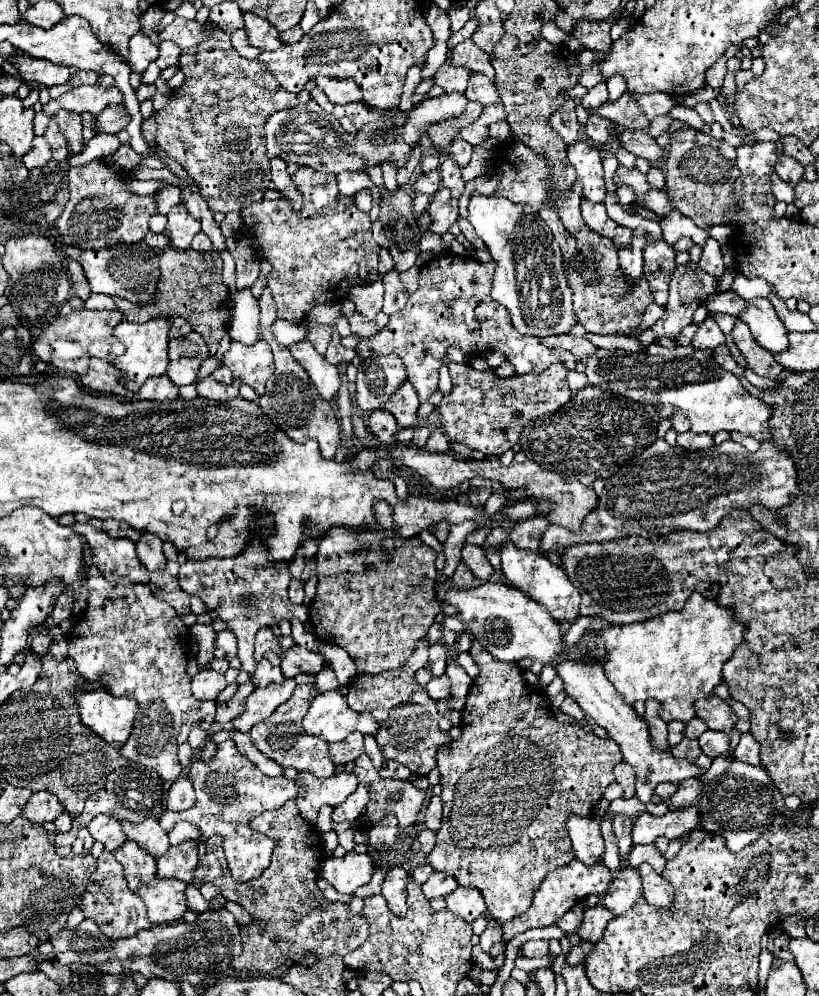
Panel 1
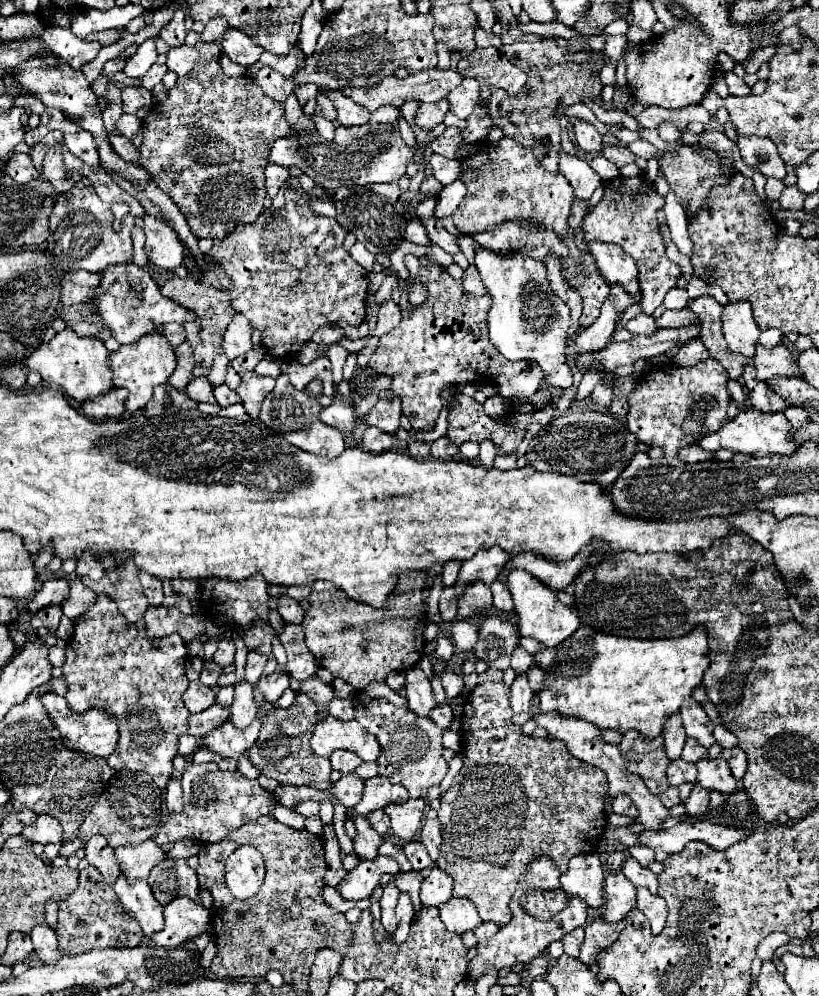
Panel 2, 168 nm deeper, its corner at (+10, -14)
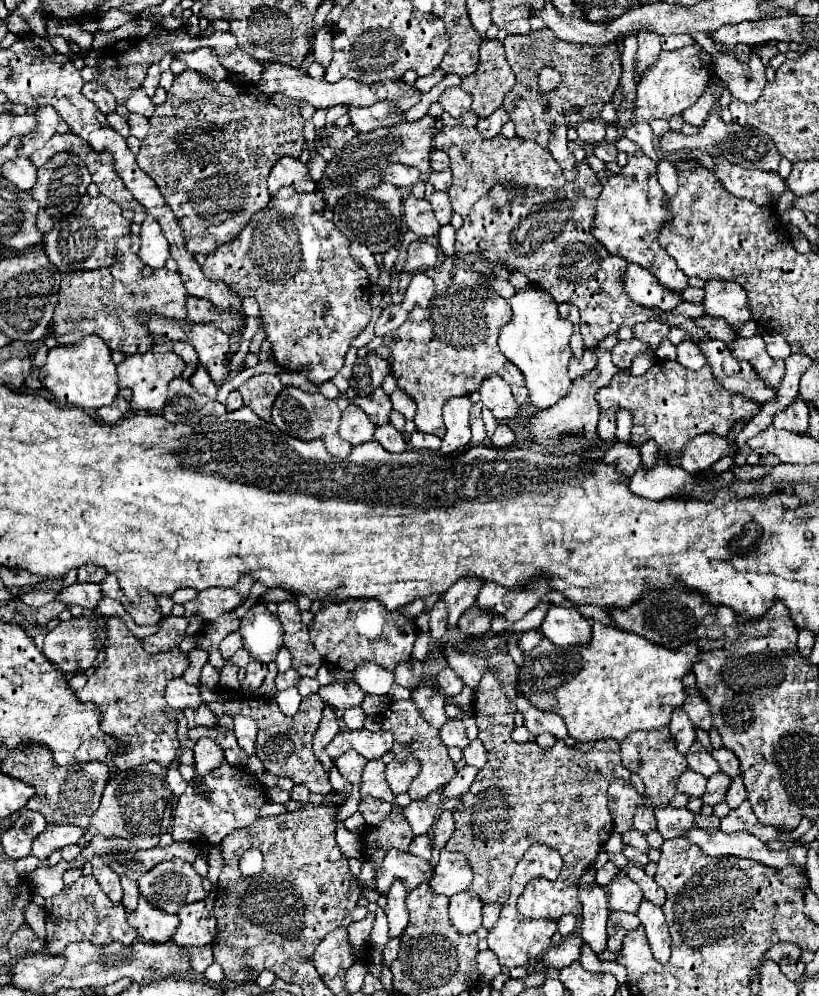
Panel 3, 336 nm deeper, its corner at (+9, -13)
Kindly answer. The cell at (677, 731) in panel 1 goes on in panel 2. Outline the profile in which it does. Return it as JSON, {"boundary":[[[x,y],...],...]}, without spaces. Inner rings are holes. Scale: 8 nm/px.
{"boundary":[[[672,716],[666,726],[664,726],[664,732],[662,732],[662,738],[664,738],[664,750],[666,750],[666,756],[670,760],[674,758],[680,758],[680,752],[682,752],[682,746],[686,742],[686,732],[684,732],[684,726],[682,726],[682,720],[680,716]]]}

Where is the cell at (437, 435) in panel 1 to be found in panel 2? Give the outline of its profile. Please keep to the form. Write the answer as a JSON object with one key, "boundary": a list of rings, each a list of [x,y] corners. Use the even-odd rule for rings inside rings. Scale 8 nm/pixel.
{"boundary":[[[446,436],[438,438],[430,446],[430,456],[432,458],[440,458],[440,460],[450,460],[450,458],[454,458],[456,452],[458,452],[458,446],[452,446],[452,442],[448,442]]]}

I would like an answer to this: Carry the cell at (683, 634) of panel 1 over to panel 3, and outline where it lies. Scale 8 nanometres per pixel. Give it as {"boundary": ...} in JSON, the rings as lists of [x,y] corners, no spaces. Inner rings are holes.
{"boundary":[[[603,623],[593,625],[591,643],[585,645],[585,649],[557,649],[557,645],[543,639],[539,647],[529,651],[531,657],[539,653],[547,659],[525,659],[525,665],[533,669],[533,673],[519,673],[517,691],[527,697],[533,707],[559,713],[565,719],[569,735],[581,743],[599,739],[615,739],[621,743],[635,731],[655,731],[669,725],[673,709],[681,707],[687,697],[681,679],[691,671],[693,661],[699,657],[695,643],[683,645],[679,649],[663,649],[645,637]]]}

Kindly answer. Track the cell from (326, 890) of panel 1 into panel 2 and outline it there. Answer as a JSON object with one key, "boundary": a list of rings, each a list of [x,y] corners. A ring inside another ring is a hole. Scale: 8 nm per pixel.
{"boundary":[[[324,886],[322,898],[324,898],[326,906],[328,906],[328,908],[332,908],[332,910],[336,910],[336,912],[346,912],[346,910],[354,908],[354,902],[348,902],[348,900],[340,898],[340,896],[338,896],[338,892],[336,892],[332,886]]]}

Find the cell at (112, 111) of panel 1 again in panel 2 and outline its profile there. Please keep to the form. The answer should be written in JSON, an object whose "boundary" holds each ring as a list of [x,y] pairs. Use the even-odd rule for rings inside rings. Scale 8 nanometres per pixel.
{"boundary":[[[122,114],[120,118],[118,118],[118,122],[114,124],[114,128],[116,128],[116,134],[120,134],[120,136],[126,136],[126,138],[134,138],[134,134],[138,132],[138,128],[140,128],[140,120],[136,118],[136,116],[132,116],[132,114]]]}

